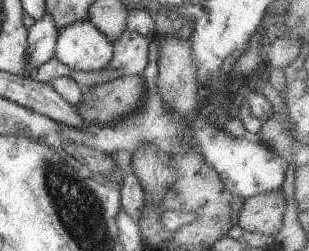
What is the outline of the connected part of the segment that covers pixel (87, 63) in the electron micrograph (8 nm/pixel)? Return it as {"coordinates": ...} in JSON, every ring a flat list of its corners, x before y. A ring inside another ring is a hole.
{"coordinates":[[76,21,60,29,55,57,74,71,102,71,114,57,114,47,89,21]]}

